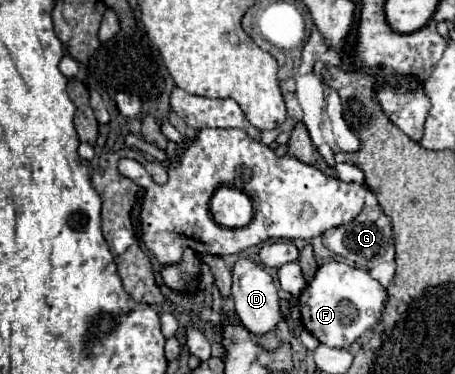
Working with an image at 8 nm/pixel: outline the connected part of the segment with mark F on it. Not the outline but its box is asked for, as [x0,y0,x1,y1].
[300,261,386,349]

